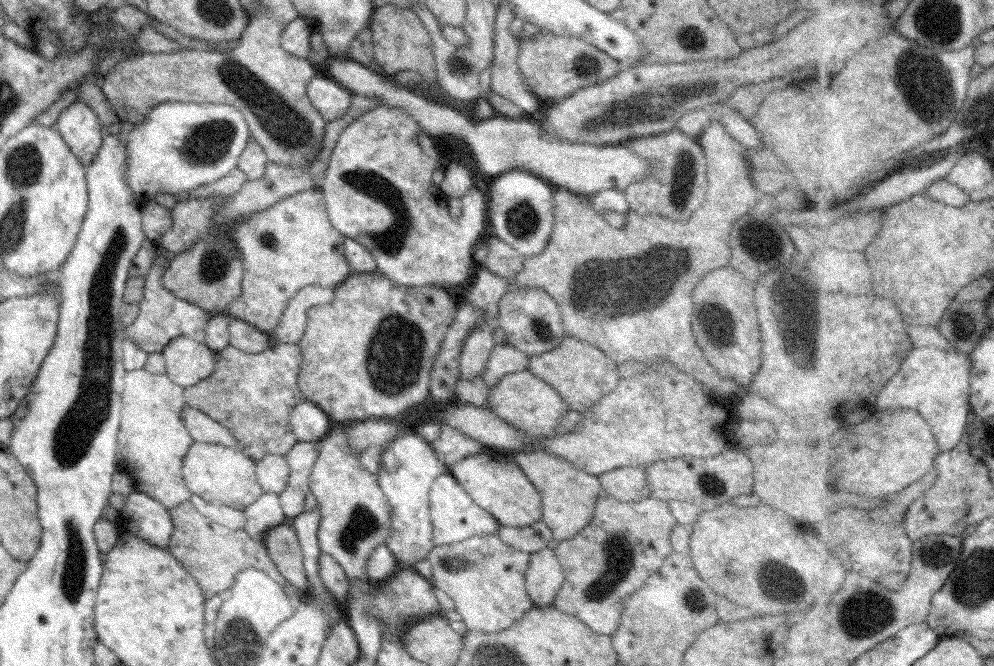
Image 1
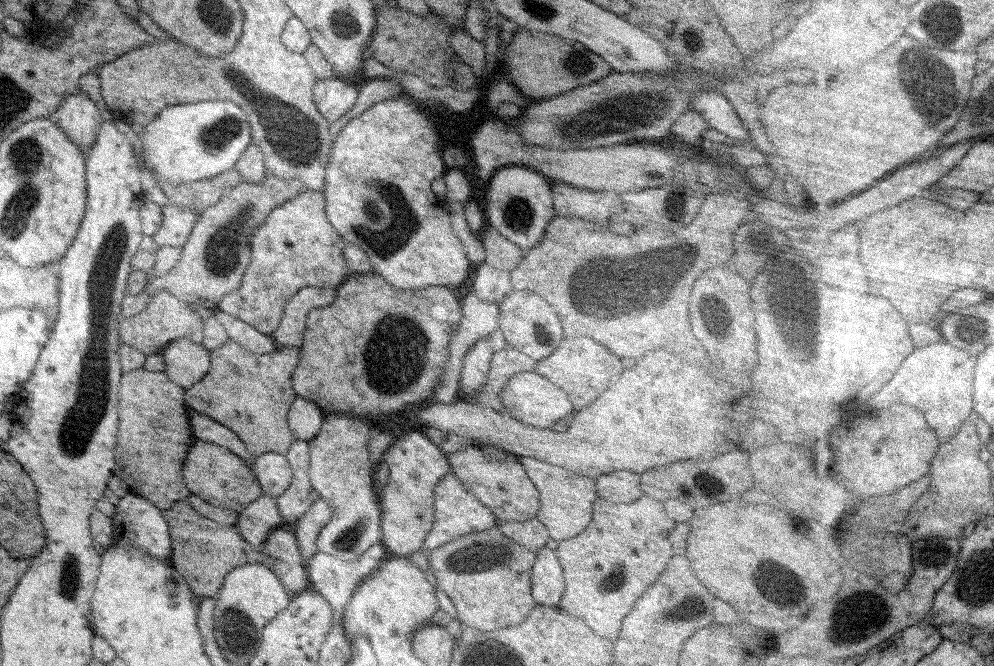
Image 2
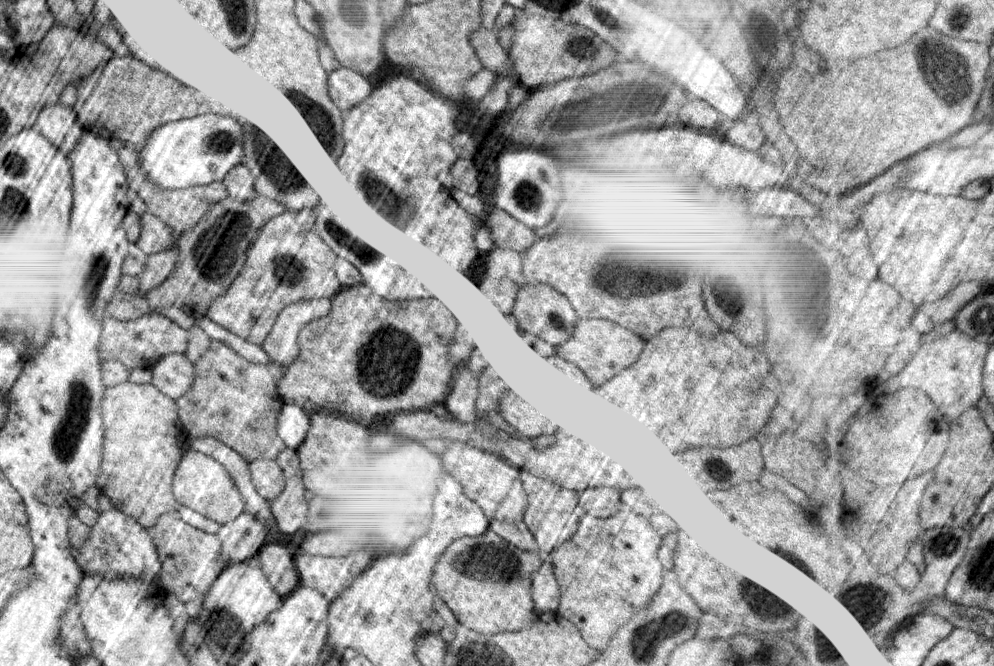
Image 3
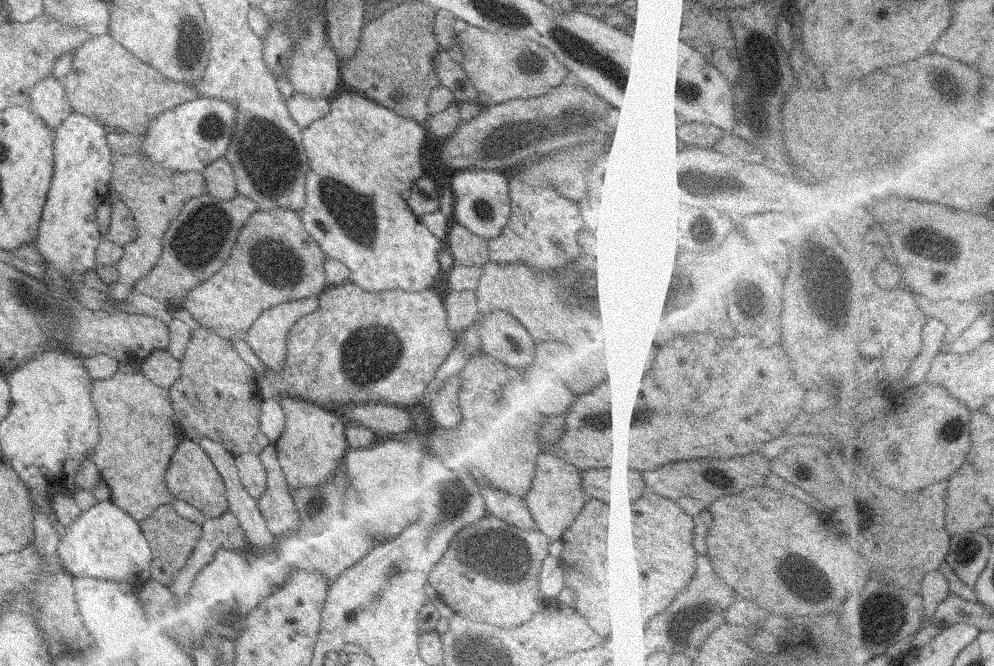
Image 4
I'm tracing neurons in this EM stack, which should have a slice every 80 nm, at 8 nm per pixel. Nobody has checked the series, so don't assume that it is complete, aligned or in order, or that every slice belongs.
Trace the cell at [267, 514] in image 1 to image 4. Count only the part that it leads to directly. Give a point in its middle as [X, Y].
[224, 532]

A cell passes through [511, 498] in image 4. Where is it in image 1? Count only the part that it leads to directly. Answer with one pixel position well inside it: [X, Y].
[536, 538]

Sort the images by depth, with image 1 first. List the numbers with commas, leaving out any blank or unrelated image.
1, 2, 3, 4

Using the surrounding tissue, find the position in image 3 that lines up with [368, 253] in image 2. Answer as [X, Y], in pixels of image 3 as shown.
[359, 262]

